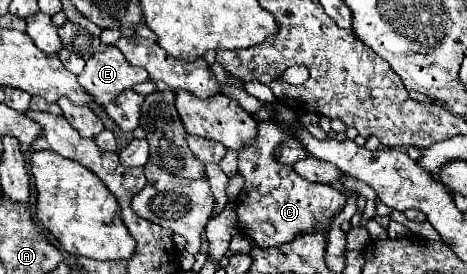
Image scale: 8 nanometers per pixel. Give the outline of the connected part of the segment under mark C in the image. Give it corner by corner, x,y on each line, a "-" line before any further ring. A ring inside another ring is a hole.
264,120
258,124
256,140
252,144
248,144
248,148
240,148
240,154
238,154
238,164
242,164
240,166
242,172
238,172
238,174
242,174
242,178
244,178
244,186
242,186
242,192
236,202
238,204
236,206
238,226
260,248
280,246
284,242
290,242
300,232
312,232
314,228
330,228
334,216
340,214
340,210
346,204
346,196
340,194
338,190
334,190
330,184
312,184
312,182
304,180
302,176
298,176
292,166
280,164
276,160
276,148
286,138
288,138
288,132
284,132
284,128
280,128
274,120

